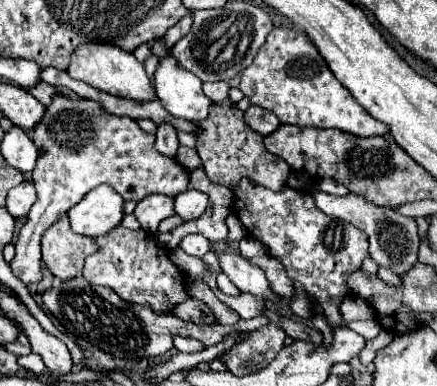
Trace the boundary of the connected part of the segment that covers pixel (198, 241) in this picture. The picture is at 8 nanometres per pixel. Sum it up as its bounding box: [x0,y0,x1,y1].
[180,235,210,257]

